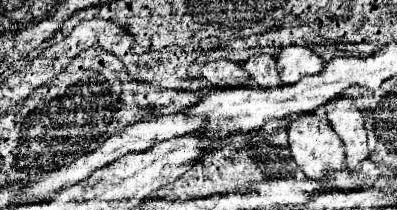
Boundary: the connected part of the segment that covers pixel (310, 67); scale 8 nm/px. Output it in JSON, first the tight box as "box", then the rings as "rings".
{"box":[277,45,325,85],"rings":[[[291,45],[283,47],[277,55],[277,71],[283,85],[293,85],[305,75],[315,75],[325,67],[325,63],[307,47]]]}

